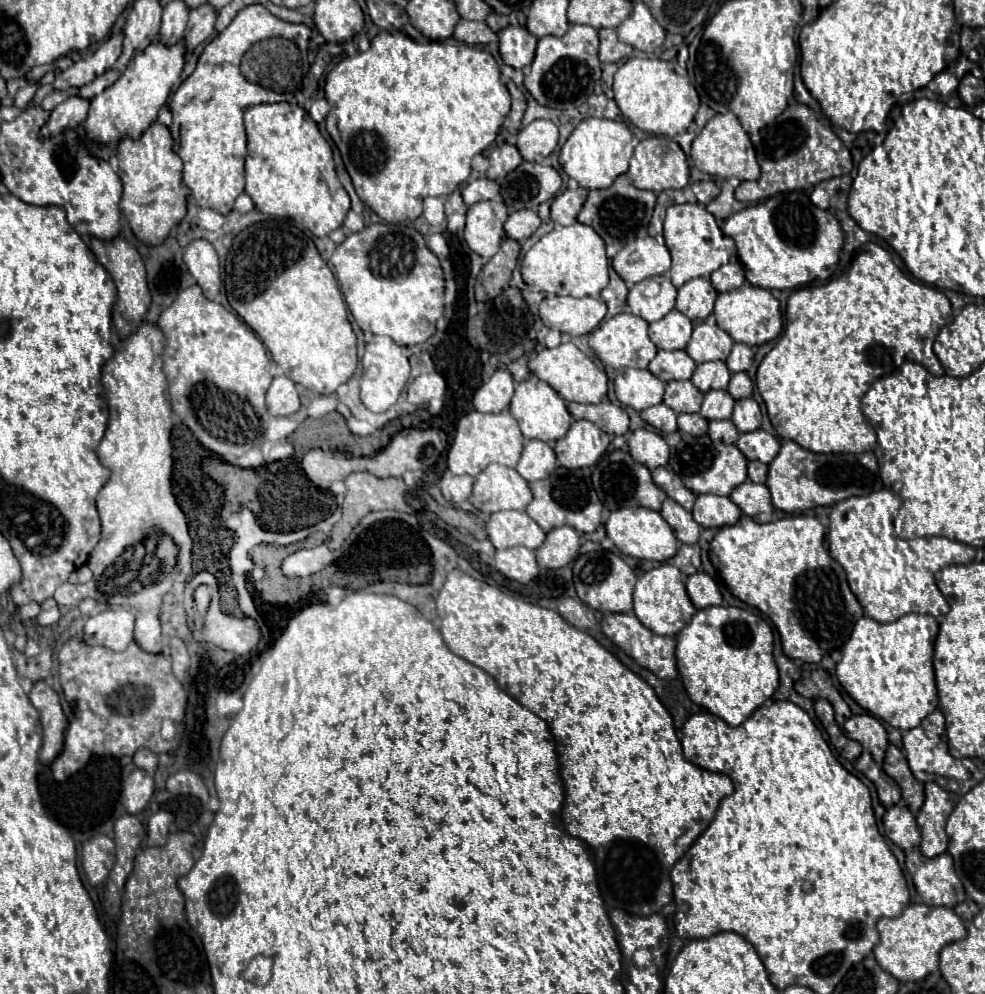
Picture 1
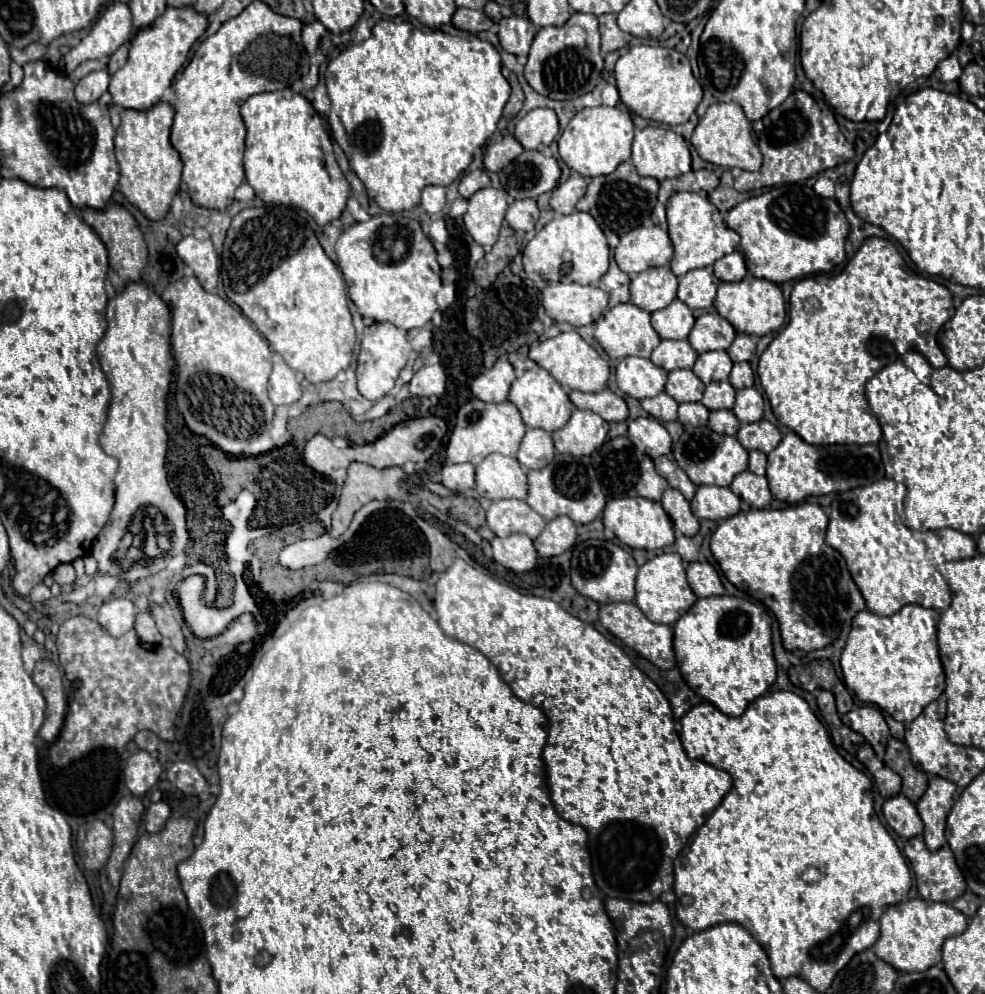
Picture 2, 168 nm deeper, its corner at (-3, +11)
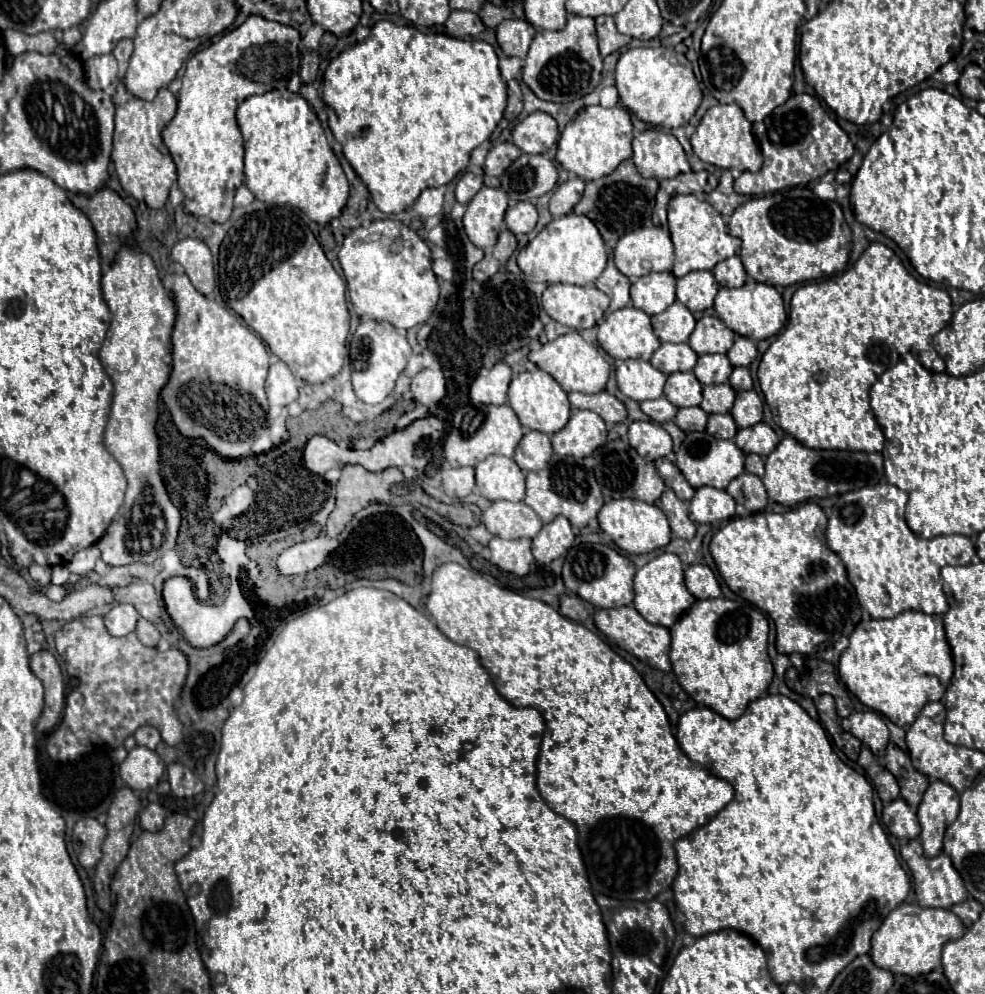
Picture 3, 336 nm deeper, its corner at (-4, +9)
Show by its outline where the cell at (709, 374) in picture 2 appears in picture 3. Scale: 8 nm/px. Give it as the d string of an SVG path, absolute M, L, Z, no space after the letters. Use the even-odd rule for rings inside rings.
M703 354L699 356L693 372L701 384L721 384L729 380L733 366L729 364L727 354Z

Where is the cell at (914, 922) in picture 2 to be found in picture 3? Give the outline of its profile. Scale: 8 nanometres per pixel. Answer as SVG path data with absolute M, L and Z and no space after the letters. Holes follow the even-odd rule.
M919 904L897 906L879 926L871 940L873 962L893 974L921 976L941 966L941 950L949 940L957 940L965 934L965 926L947 908L921 908Z

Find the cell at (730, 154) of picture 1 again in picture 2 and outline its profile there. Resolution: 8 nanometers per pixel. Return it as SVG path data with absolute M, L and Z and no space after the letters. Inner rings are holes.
M718 102L712 104L706 114L702 116L702 120L698 122L692 138L690 138L692 146L696 148L696 152L700 154L700 158L716 164L716 166L724 166L724 168L742 168L742 170L760 170L762 166L762 154L752 130L750 120L746 118L744 110L740 110L740 104L736 102Z

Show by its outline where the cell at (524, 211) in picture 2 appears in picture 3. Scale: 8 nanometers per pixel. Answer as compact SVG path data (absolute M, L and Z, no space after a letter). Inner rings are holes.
M513 202L505 214L505 224L513 234L529 234L537 224L537 208L531 202Z

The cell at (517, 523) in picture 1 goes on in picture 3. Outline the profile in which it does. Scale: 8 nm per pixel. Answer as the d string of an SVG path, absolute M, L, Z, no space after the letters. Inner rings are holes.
M525 498L521 502L491 502L491 506L483 512L481 522L493 536L499 538L533 538L545 524L549 523L543 522L535 514L535 510L525 504Z

